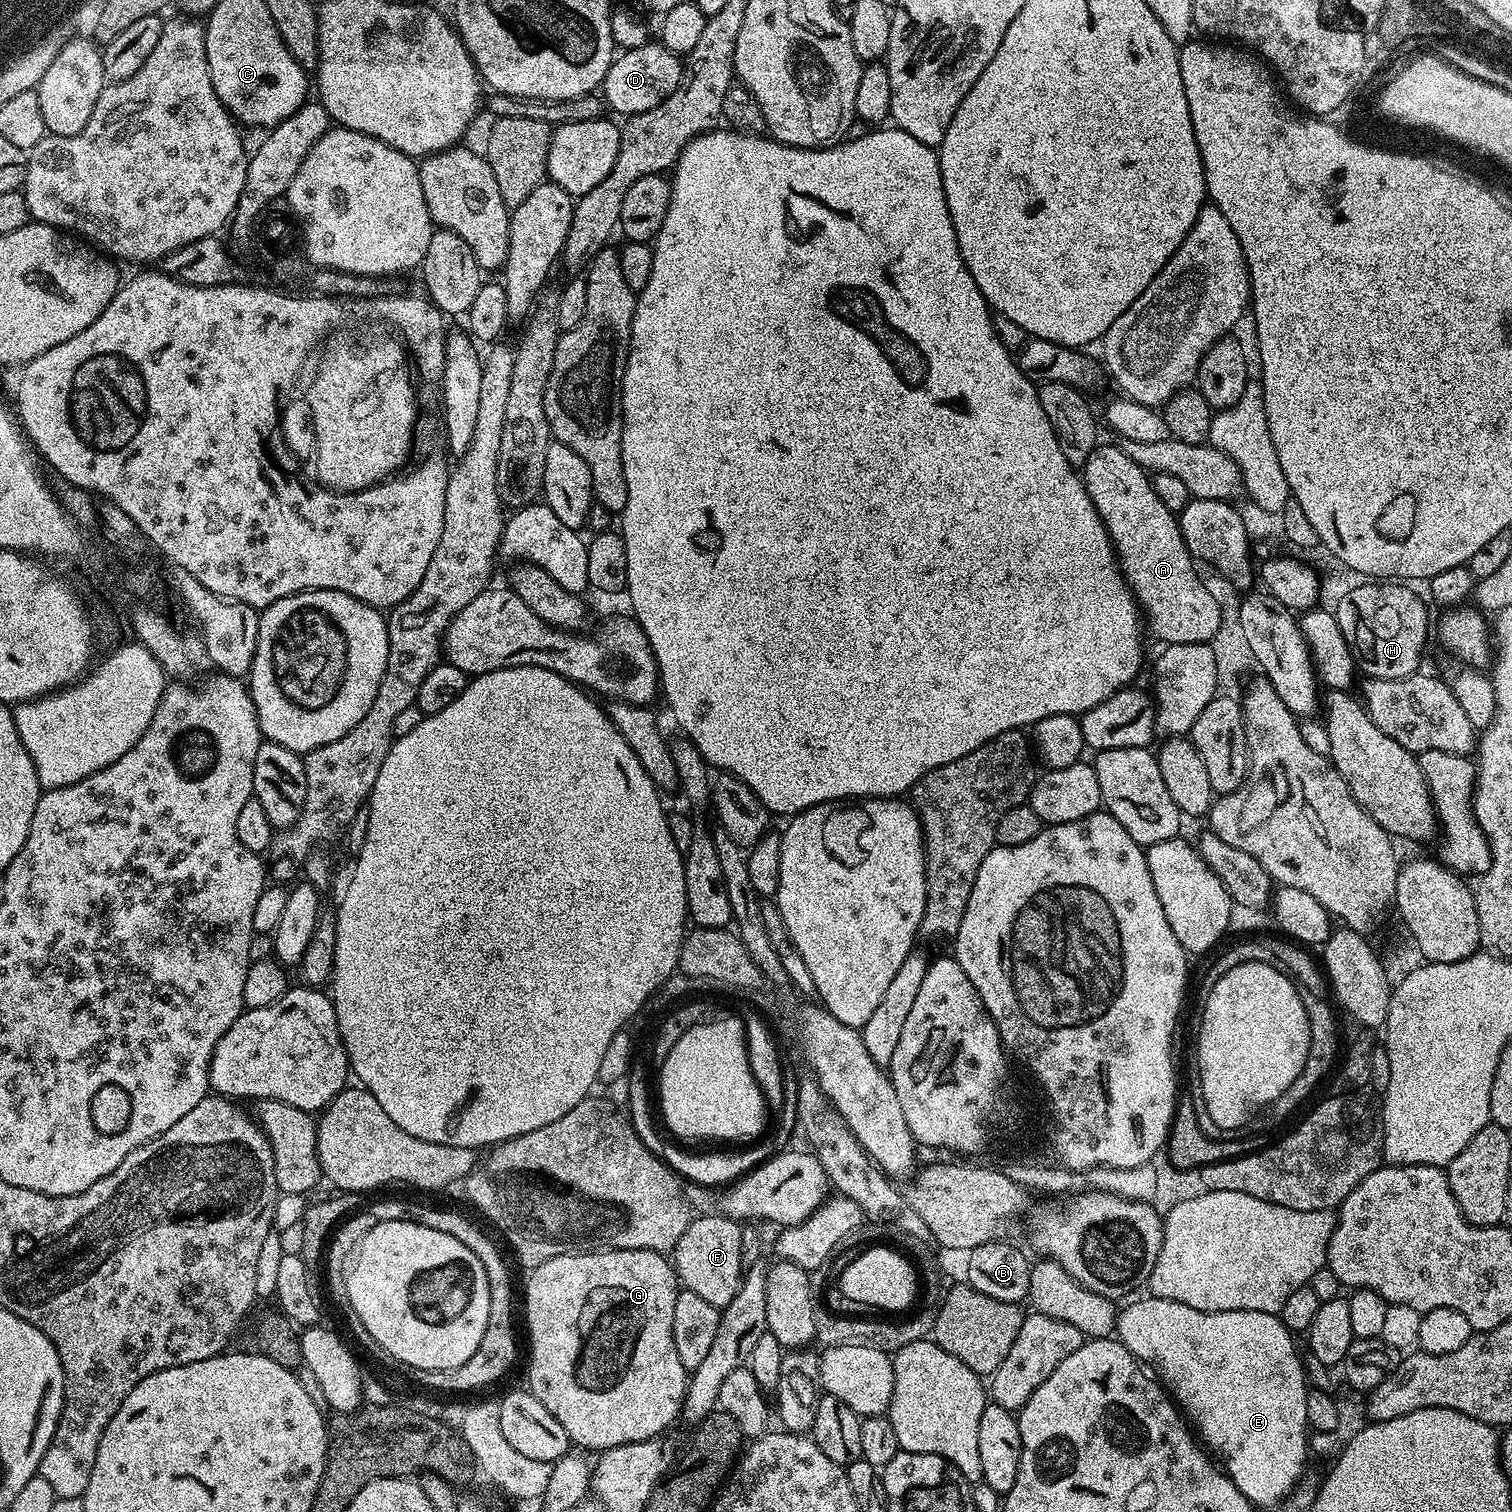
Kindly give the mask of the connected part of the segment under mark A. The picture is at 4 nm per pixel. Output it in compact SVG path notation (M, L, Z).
M1101 443L1082 465L1082 479L1084 489L1088 491L1088 496L1094 502L1106 526L1108 537L1112 540L1116 558L1120 561L1120 573L1124 576L1132 595L1136 597L1137 604L1140 605L1147 631L1149 628L1158 639L1164 640L1165 645L1206 644L1212 641L1219 623L1222 622L1222 610L1210 591L1206 590L1201 574L1196 573L1197 565L1188 553L1188 547L1182 538L1177 513L1171 512L1166 502L1162 502L1162 498L1154 494L1149 473L1140 468L1138 462L1130 459L1119 443Z

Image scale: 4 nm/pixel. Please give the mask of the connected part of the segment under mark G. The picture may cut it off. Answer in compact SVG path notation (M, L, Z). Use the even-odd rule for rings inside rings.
M610 1248L601 1250L599 1252L573 1252L570 1256L555 1256L546 1262L542 1262L537 1268L531 1269L527 1273L528 1281L524 1284L524 1320L528 1323L528 1384L526 1384L527 1391L534 1394L534 1398L538 1398L538 1402L542 1402L542 1406L546 1406L546 1410L550 1410L550 1414L554 1414L554 1418L558 1418L558 1422L562 1422L562 1430L566 1430L569 1441L573 1445L584 1448L596 1448L595 1450L603 1450L605 1448L613 1448L614 1446L622 1446L623 1444L633 1444L634 1442L643 1442L643 1440L655 1440L664 1432L672 1423L675 1422L676 1416L681 1415L684 1406L684 1392L688 1389L689 1373L685 1371L684 1366L678 1351L674 1346L674 1304L676 1295L678 1293L678 1281L676 1278L675 1267L671 1263L668 1264L663 1255L659 1252L651 1252L650 1250L618 1250L617 1248Z

